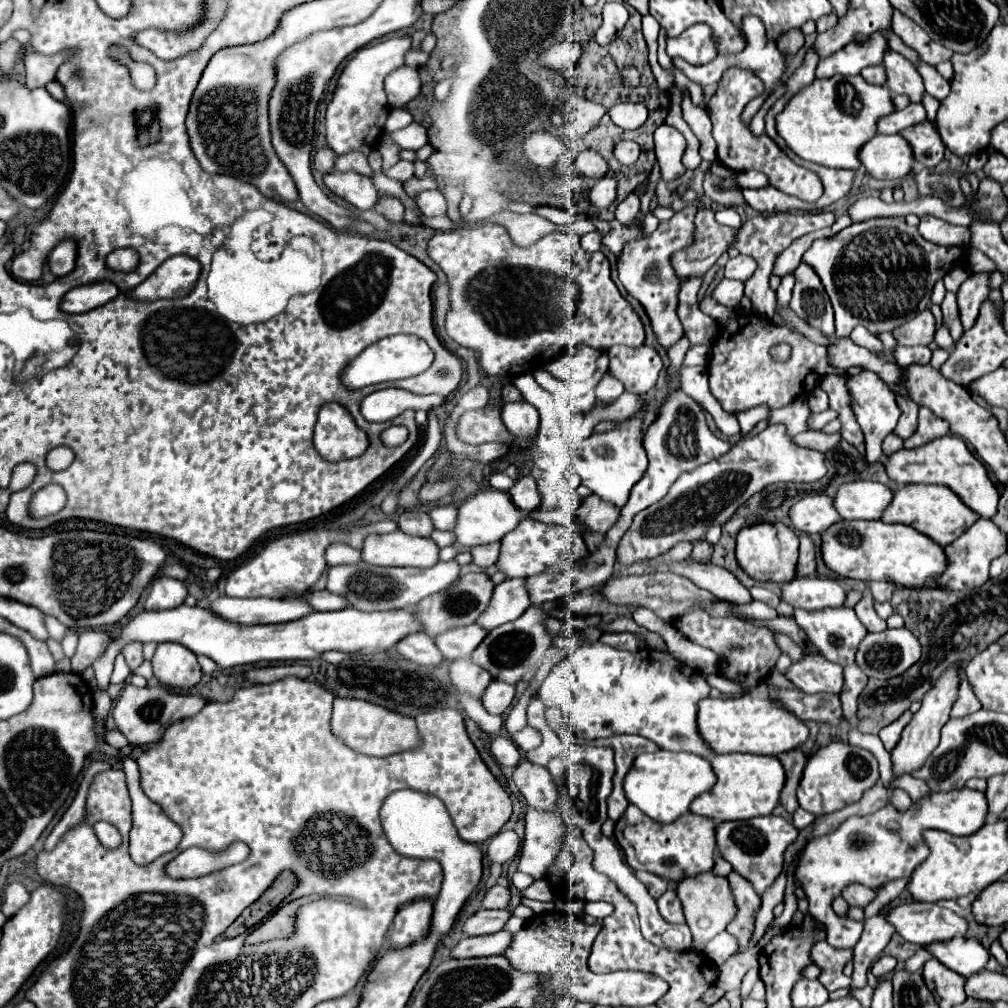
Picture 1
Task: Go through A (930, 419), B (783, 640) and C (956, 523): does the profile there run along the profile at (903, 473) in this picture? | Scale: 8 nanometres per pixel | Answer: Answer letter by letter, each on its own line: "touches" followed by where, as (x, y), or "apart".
A: touches (926, 442)
B: apart
C: touches (950, 489)

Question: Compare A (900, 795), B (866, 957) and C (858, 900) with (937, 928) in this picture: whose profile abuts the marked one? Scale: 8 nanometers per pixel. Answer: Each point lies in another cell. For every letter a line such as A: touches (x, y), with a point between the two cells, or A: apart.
A: apart
B: touches (890, 923)
C: apart

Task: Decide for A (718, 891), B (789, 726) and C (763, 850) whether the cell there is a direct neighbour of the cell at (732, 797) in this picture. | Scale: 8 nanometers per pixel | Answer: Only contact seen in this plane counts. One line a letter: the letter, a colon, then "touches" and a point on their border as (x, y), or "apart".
A: apart
B: touches (745, 752)
C: touches (744, 818)

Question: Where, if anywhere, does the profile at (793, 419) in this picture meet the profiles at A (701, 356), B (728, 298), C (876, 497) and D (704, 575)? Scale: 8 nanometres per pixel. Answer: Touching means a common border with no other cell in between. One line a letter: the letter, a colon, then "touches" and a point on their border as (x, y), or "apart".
A: apart
B: apart
C: apart
D: apart

